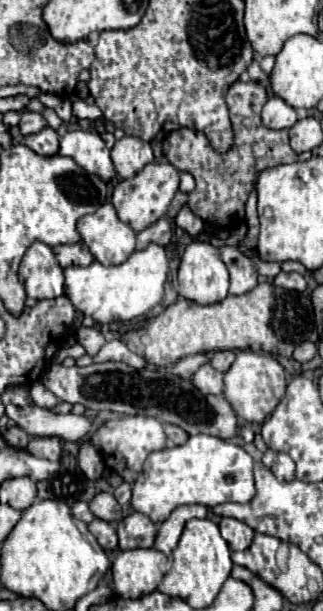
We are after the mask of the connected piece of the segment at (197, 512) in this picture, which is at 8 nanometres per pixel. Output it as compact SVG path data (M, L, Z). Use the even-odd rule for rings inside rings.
M192 504L192 506L178 506L170 516L168 520L164 520L160 526L158 526L158 534L156 534L156 542L154 542L154 548L164 552L166 556L176 548L178 544L178 538L184 530L184 524L192 518L206 518L208 516L208 508L202 506L202 504Z

